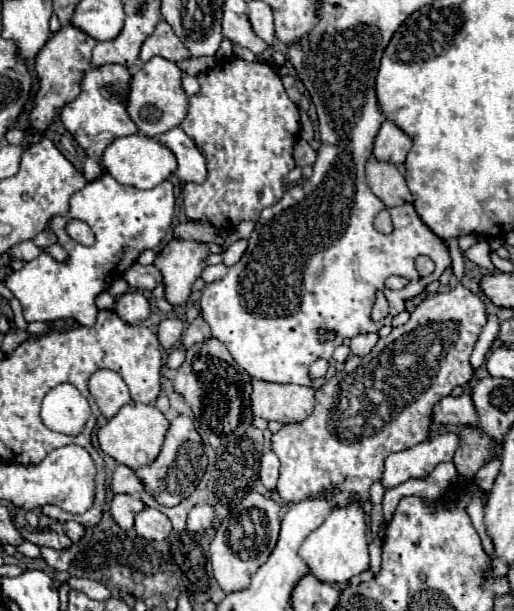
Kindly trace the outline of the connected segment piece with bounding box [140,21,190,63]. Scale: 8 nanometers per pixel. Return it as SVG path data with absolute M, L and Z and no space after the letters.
M160 21L156 31L144 41L142 51L140 51L140 61L146 63L154 55L160 55L174 63L180 63L190 57L188 49L182 45L182 41L176 37L176 33L172 31L172 27L166 21Z

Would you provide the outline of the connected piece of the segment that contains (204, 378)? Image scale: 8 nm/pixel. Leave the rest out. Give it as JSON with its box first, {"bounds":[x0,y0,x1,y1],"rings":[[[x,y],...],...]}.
{"bounds":[174,339,252,441],"rings":[[[208,339],[188,349],[186,361],[176,373],[174,387],[190,403],[196,421],[200,421],[200,429],[226,441],[230,437],[242,437],[252,425],[250,381],[250,375],[232,359],[226,347],[218,339]]]}

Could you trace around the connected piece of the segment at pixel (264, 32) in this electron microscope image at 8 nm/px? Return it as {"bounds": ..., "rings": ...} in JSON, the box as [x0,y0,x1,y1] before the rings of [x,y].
{"bounds":[248,1,274,63],"rings":[[[250,1],[248,19],[250,19],[254,31],[267,43],[267,48],[260,56],[260,60],[265,63],[273,63],[274,17],[272,17],[272,7],[262,1]]]}

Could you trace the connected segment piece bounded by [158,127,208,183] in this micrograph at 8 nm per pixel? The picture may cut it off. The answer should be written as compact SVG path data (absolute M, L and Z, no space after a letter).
M174 127L164 131L158 141L162 141L170 151L176 155L178 169L176 175L184 183L204 183L208 177L206 171L206 159L202 151L196 147L196 143L182 131L182 127Z

